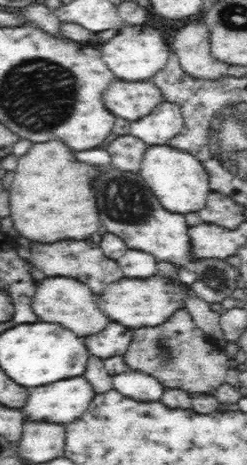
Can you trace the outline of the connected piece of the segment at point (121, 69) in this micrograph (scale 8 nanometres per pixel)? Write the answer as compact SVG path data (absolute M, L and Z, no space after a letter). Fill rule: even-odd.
M124 24L118 33L107 43L98 47L102 51L102 58L115 79L122 82L150 82L159 71L166 67L169 59L168 41L162 32L152 26Z

